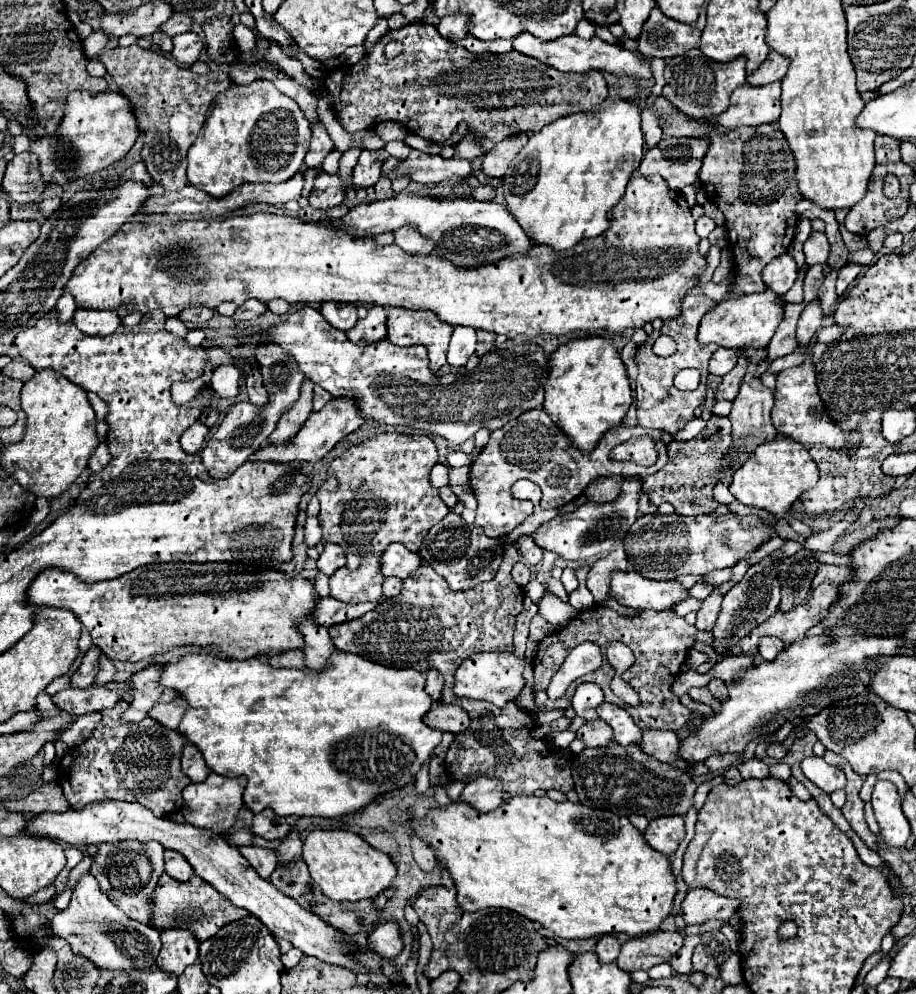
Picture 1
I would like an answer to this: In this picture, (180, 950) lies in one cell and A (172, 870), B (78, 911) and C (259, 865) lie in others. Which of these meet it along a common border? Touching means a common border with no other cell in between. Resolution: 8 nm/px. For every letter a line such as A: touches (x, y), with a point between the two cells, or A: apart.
A: apart
B: touches (160, 947)
C: apart

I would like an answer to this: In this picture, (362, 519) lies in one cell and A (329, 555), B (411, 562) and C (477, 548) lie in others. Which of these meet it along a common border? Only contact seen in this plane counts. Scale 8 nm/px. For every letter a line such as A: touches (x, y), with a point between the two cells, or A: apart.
A: touches (344, 554)
B: touches (387, 547)
C: touches (430, 529)

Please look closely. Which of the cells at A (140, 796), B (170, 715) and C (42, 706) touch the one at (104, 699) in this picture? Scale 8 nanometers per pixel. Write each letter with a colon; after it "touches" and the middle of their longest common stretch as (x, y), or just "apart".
A: touches (111, 707)
B: apart
C: touches (55, 704)

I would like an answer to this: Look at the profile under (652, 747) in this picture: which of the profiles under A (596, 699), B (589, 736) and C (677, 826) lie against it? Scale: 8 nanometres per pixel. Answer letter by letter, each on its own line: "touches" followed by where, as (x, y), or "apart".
A: apart
B: apart
C: apart

